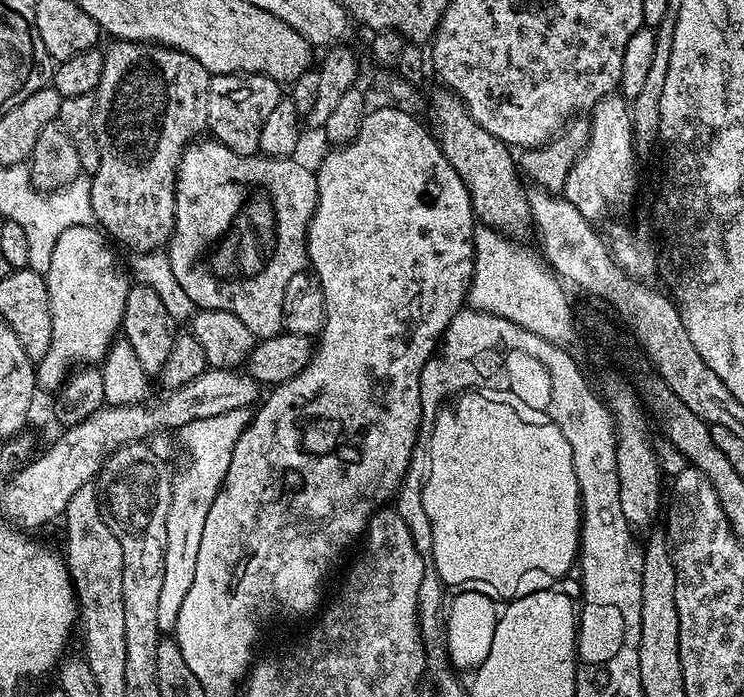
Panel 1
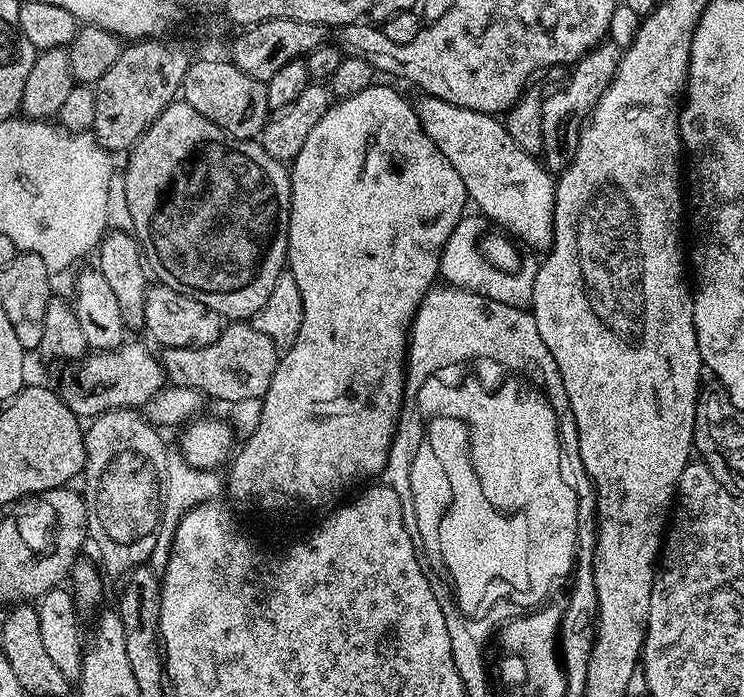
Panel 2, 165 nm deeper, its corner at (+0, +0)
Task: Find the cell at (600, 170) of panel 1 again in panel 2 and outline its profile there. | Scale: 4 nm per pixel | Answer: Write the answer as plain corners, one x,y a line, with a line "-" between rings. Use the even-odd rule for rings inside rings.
611,42
597,44
581,60
571,65
569,72
572,73
569,74
568,81
557,92
545,95
541,99
542,114
538,144
541,149
544,147
542,160
549,172
559,174
568,165
570,153
578,142
580,131
584,129
584,122
594,110
598,98
602,98
608,83
614,78
621,55
622,50
617,44

